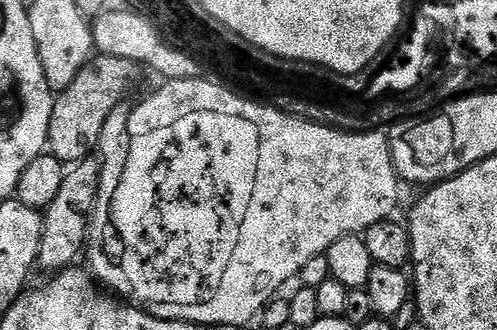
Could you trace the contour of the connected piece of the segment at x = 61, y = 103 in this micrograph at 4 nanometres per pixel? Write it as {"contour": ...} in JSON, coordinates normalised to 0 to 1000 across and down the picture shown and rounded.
{"contour":[[[191,167],[165,203],[135,267],[115,282],[105,370],[97,370],[93,442],[99,470],[139,503],[171,485],[197,445],[197,421],[219,345],[239,336],[245,300],[278,242],[280,197],[249,176]]]}

